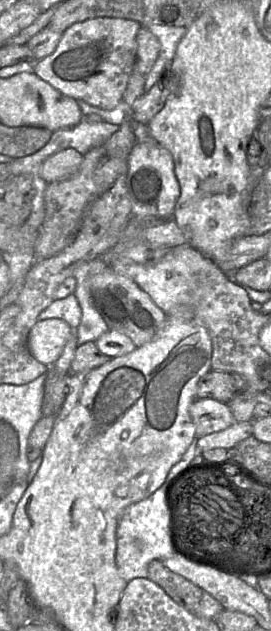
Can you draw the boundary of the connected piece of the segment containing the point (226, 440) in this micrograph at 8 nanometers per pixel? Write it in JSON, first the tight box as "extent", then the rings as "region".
{"extent":[197,422,253,461],"region":[[[234,422],[230,427],[209,435],[197,438],[197,461],[200,454],[209,449],[236,447],[240,442],[253,434],[253,422]]]}

